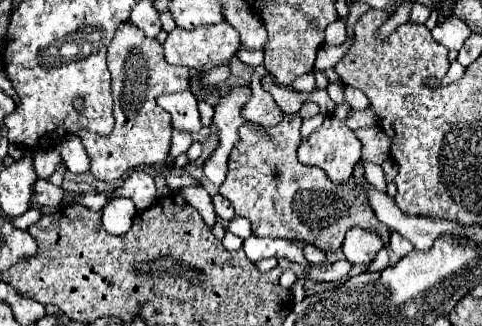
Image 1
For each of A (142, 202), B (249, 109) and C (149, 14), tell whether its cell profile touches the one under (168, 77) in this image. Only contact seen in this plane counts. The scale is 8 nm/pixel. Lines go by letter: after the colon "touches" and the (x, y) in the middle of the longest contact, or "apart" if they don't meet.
A: touches (134, 169)
B: apart
C: touches (140, 30)

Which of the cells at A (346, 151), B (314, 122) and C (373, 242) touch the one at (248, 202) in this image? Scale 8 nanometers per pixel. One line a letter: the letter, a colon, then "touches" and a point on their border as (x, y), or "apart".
A: touches (319, 168)
B: touches (300, 129)
C: touches (364, 229)

